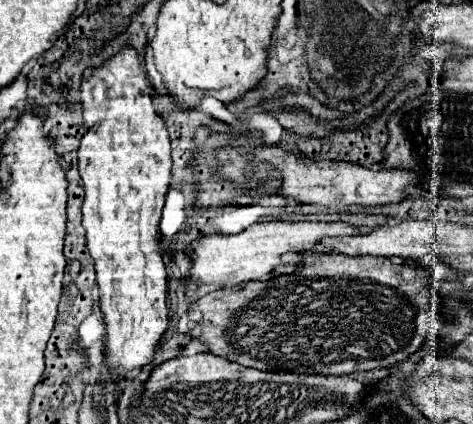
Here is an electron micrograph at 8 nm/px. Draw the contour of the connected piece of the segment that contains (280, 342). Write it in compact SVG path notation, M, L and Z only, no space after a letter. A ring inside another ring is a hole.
M336 254L336 256L328 256L328 260L320 260L320 264L304 264L304 268L300 268L300 272L294 272L292 276L280 276L280 278L272 278L268 282L248 282L248 284L238 284L232 288L222 288L222 290L210 292L204 298L196 300L192 304L192 308L198 308L202 312L202 322L200 322L202 336L198 340L204 342L206 346L210 346L212 354L220 354L236 364L252 366L258 370L272 370L272 372L304 372L304 374L324 374L324 376L352 374L352 372L360 372L360 370L376 370L376 368L394 366L396 362L402 362L408 356L412 356L414 352L418 352L426 340L442 340L446 318L440 310L434 310L434 298L440 292L432 288L432 280L452 280L452 276L454 276L452 270L444 264L436 264L434 272L432 272L432 270L426 270L420 266L410 266L410 264L396 266L388 258L380 258L380 256L348 258L348 256Z

